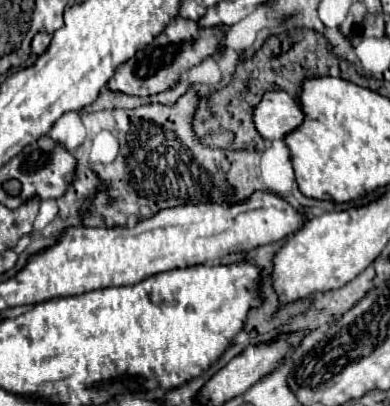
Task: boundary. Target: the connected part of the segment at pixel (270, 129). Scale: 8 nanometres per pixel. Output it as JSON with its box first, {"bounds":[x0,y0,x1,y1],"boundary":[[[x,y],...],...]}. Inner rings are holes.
{"bounds":[253,90,303,140],"boundary":[[[283,90],[265,92],[261,102],[253,108],[253,124],[265,140],[283,138],[283,134],[295,130],[299,122],[303,122],[303,112],[295,96]]]}

